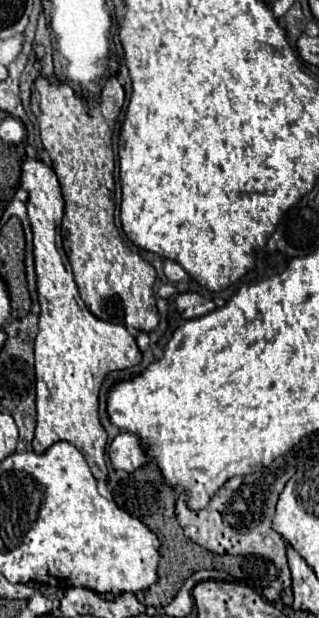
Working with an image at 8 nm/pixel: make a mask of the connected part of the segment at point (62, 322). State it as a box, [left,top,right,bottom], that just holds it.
[20,157,142,455]

